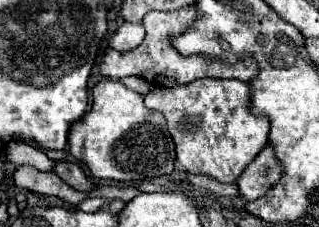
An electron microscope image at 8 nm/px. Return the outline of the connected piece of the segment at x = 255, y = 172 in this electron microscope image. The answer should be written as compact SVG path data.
M267 145L241 173L237 181L239 193L245 201L255 201L263 197L271 189L271 185L275 185L281 177L283 177L283 165L275 155L273 145Z

